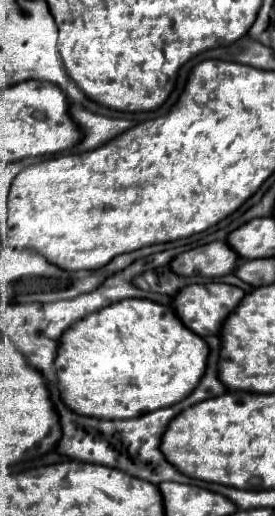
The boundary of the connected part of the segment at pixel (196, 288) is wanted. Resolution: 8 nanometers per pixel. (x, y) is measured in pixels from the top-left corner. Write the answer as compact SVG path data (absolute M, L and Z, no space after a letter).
M209 282L209 284L191 284L181 288L175 296L173 296L173 308L179 316L179 320L197 336L215 336L219 334L223 320L237 308L237 304L243 298L243 290L229 286L229 284L221 284L221 282Z

